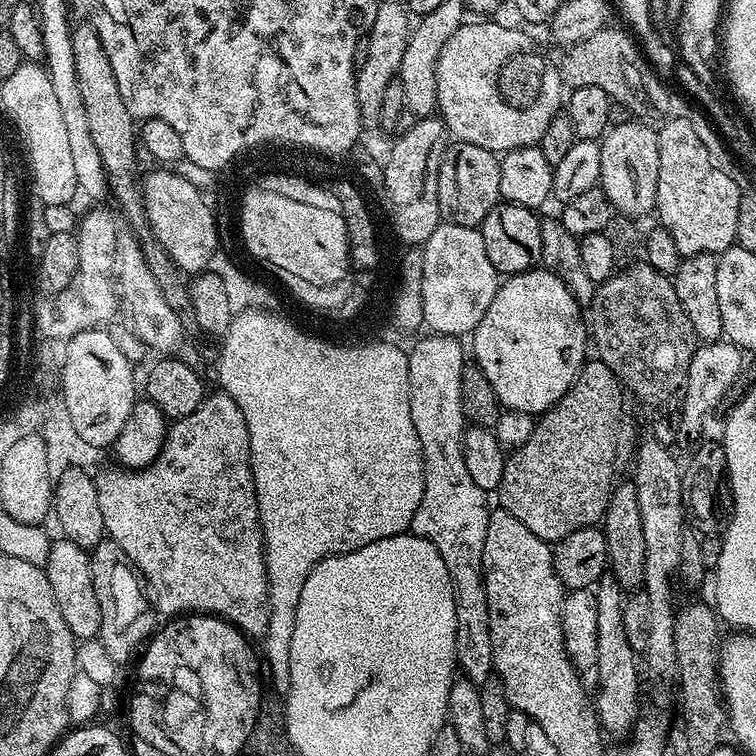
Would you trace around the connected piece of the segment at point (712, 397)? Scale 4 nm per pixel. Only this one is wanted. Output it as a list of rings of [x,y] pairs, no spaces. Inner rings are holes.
[[[721,338],[699,345],[690,362],[690,374],[686,378],[686,394],[684,395],[684,409],[680,419],[680,429],[676,435],[682,445],[695,445],[701,439],[700,431],[704,423],[712,416],[712,411],[723,402],[728,391],[736,384],[740,371],[744,368],[745,353],[736,344]],[[700,436],[700,437],[699,437]]]

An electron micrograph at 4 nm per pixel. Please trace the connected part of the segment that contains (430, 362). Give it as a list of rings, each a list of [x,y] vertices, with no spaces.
[[[428,334],[425,340],[417,342],[408,352],[408,377],[410,378],[410,418],[414,418],[414,430],[418,430],[418,438],[422,446],[424,459],[424,489],[422,502],[418,502],[418,510],[414,510],[411,535],[421,536],[430,542],[442,554],[442,562],[446,562],[446,570],[450,574],[450,582],[454,590],[454,646],[456,662],[463,679],[477,686],[493,679],[494,646],[490,642],[490,606],[486,598],[484,585],[484,543],[488,529],[489,493],[481,490],[470,478],[466,470],[464,457],[464,430],[466,421],[462,410],[462,370],[466,363],[466,348],[455,336]]]

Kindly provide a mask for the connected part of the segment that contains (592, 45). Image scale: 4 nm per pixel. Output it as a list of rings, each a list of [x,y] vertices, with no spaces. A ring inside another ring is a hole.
[[[604,27],[590,38],[571,45],[565,51],[568,53],[558,60],[561,81],[569,89],[578,86],[599,86],[602,90],[606,90],[611,100],[624,103],[628,109],[641,117],[665,117],[670,108],[670,92],[664,85],[667,83],[649,64],[640,50],[640,45],[636,43],[636,37],[623,27],[620,28]]]

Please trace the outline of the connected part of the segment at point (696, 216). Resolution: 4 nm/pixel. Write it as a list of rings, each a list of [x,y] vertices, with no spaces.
[[[676,116],[673,120],[670,119],[671,118],[665,119],[663,121],[665,124],[662,126],[659,125],[658,128],[661,157],[659,159],[658,188],[654,212],[655,215],[660,215],[660,220],[658,220],[659,227],[665,228],[665,230],[670,234],[670,238],[674,238],[674,242],[678,245],[681,257],[702,254],[703,252],[722,253],[727,250],[727,248],[733,247],[733,245],[736,244],[736,231],[738,230],[738,202],[740,201],[740,194],[742,191],[741,185],[736,185],[735,178],[732,177],[730,173],[723,172],[723,170],[712,161],[712,156],[708,153],[708,148],[704,145],[704,140],[700,137],[699,130],[696,129],[686,117]]]

